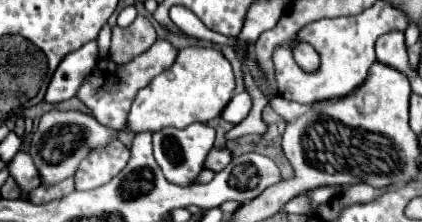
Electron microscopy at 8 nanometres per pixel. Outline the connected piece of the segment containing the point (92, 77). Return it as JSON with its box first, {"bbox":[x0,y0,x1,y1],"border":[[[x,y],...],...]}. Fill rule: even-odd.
{"bbox":[75,38,177,130],"border":[[[157,38],[149,50],[135,56],[127,64],[115,64],[111,60],[111,56],[101,56],[97,60],[95,68],[85,76],[83,86],[79,86],[75,96],[91,110],[91,114],[97,122],[101,122],[103,126],[109,126],[113,130],[123,130],[123,108],[129,108],[133,96],[139,90],[139,84],[149,84],[157,74],[167,70],[167,66],[171,66],[171,62],[175,62],[175,58],[177,58],[177,48],[161,38]],[[123,84],[131,84],[131,86],[123,92]]]}

